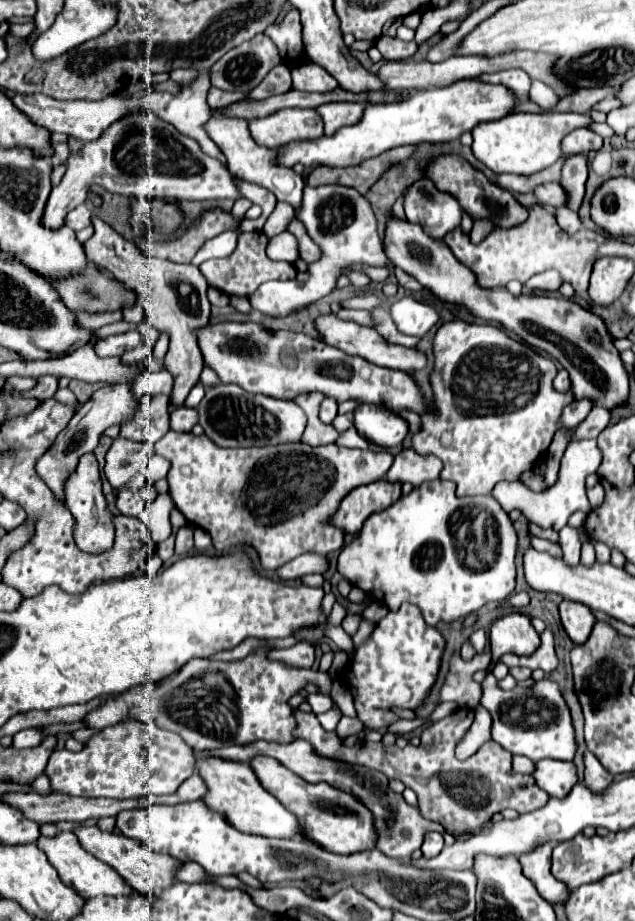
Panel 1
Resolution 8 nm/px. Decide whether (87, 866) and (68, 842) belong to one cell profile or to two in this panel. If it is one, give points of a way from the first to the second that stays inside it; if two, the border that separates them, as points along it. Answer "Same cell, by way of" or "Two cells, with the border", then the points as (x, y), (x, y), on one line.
Same cell, by way of (76, 854)

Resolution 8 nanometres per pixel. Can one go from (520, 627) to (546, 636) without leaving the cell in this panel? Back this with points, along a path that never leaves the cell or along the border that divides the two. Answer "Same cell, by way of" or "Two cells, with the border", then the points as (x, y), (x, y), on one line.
Two cells, with the border (500, 660), (502, 656), (505, 656), (509, 653), (518, 656), (527, 656), (533, 654), (541, 642), (539, 634)

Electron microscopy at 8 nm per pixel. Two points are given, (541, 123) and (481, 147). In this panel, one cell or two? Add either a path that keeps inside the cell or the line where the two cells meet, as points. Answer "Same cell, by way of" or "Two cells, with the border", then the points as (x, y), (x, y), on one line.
Same cell, by way of (529, 133), (497, 129)

